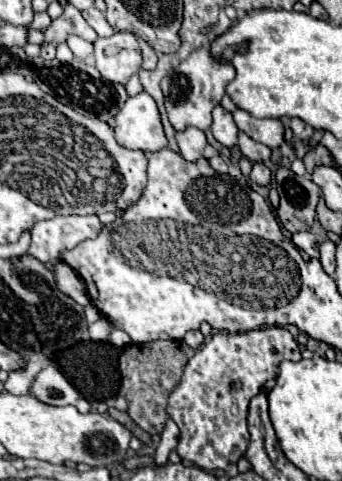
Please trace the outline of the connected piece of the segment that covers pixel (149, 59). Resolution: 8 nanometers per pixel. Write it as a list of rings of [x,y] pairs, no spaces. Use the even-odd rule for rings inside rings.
[[[139,40],[139,48],[141,48],[141,54],[143,54],[143,68],[145,70],[153,70],[157,66],[155,50],[145,40]]]

